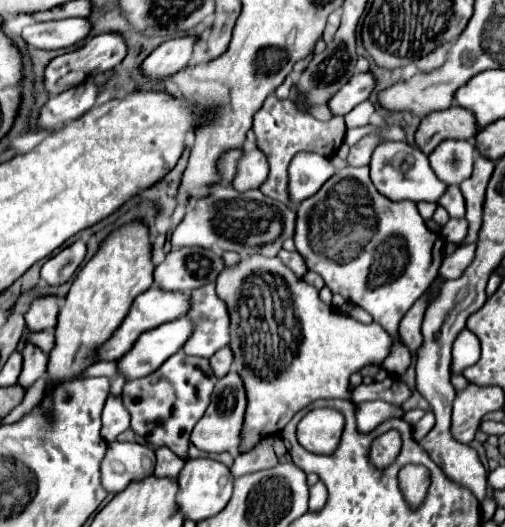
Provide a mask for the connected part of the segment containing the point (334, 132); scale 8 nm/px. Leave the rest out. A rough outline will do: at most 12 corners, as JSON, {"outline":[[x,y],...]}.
{"outline":[[270,94],[254,114],[270,176],[262,194],[288,202],[288,164],[300,150],[336,154],[342,116],[328,122]]}

